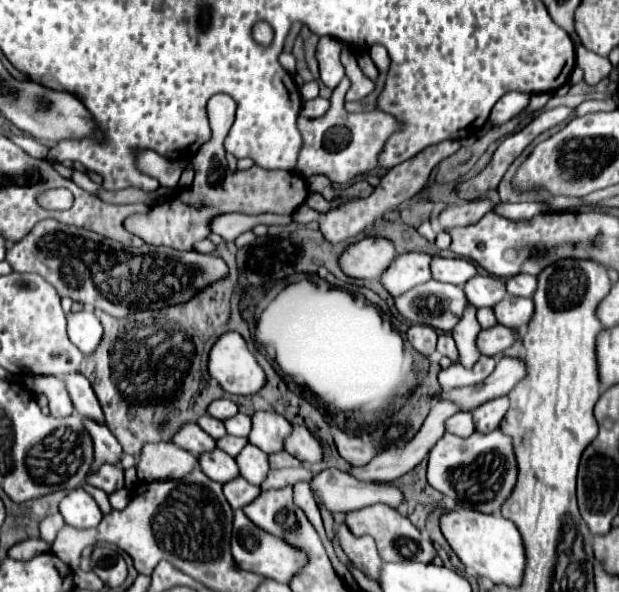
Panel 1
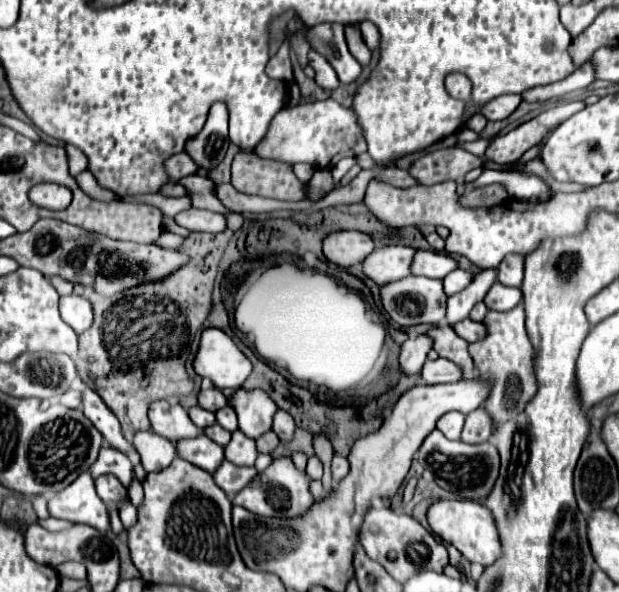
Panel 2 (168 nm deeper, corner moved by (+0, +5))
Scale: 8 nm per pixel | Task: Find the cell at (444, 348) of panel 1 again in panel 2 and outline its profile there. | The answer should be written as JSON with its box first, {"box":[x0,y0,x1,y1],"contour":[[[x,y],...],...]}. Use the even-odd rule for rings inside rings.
{"box":[427,325,475,379],"contour":[[[437,325],[433,329],[427,331],[427,335],[433,341],[433,349],[439,353],[439,357],[445,357],[449,361],[453,361],[455,365],[459,365],[463,377],[461,379],[473,379],[475,377],[475,367],[473,361],[467,353],[467,341],[463,341],[461,337],[457,337],[457,333],[453,333],[453,329],[449,325]]]}

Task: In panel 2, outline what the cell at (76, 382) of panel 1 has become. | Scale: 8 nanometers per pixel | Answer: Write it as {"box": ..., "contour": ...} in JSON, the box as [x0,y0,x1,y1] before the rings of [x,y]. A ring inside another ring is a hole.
{"box":[83,389,133,455],"contour":[[[85,389],[85,393],[83,393],[83,413],[99,429],[99,433],[103,435],[103,439],[109,447],[113,447],[125,455],[133,453],[133,445],[123,437],[117,417],[103,403],[103,399],[91,389]]]}

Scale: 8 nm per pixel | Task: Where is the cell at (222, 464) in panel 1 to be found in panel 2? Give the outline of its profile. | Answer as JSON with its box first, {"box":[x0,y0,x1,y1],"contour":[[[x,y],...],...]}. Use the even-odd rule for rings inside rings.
{"box":[175,433,223,473],"contour":[[[203,433],[193,439],[179,439],[175,441],[177,455],[209,473],[217,469],[217,465],[223,461],[223,447],[213,443]]]}

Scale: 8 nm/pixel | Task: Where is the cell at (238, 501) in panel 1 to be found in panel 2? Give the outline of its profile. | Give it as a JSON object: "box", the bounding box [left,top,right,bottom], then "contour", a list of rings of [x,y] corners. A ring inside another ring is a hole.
{"box":[213,459,257,499],"contour":[[[223,459],[223,463],[213,473],[213,479],[227,493],[227,497],[233,499],[255,475],[257,475],[255,467],[239,467]]]}

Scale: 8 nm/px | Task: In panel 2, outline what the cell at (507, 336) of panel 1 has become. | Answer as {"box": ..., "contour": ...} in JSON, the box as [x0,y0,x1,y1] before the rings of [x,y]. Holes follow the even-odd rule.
{"box":[451,319,485,343],"contour":[[[471,319],[459,321],[459,323],[451,325],[451,327],[453,327],[453,331],[455,331],[459,337],[463,337],[463,339],[469,341],[469,343],[479,341],[481,337],[485,337],[485,325],[475,323],[475,321],[471,321]]]}

